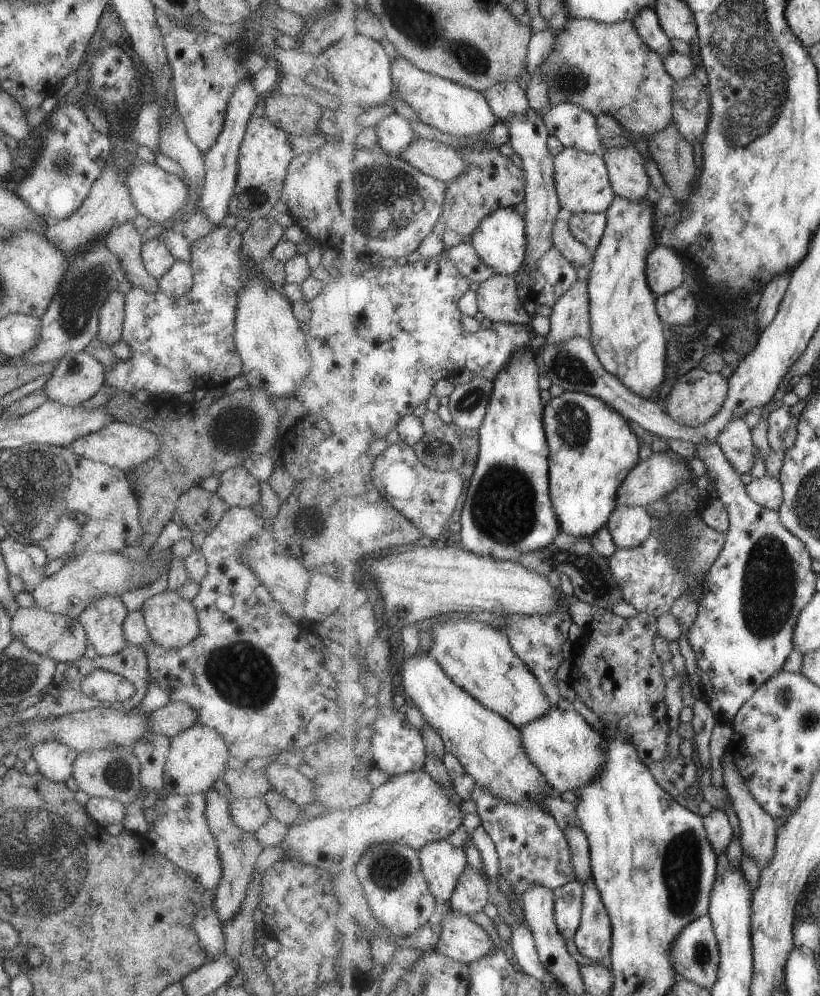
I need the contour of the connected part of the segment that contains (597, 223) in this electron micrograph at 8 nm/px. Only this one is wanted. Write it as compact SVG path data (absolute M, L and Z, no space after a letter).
M605 212L574 214L569 218L573 236L591 250L598 248L606 233L607 223L608 218Z

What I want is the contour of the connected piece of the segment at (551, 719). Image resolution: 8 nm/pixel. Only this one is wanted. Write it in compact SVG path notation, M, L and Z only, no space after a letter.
M553 705L547 714L525 724L520 730L527 756L556 792L577 790L593 782L593 778L603 770L603 762L607 760L607 742L602 734L587 724L585 718L572 708L562 710Z

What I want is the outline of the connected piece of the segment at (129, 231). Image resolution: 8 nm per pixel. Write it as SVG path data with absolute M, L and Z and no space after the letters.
M130 220L113 226L104 240L104 245L119 260L131 288L143 288L147 294L158 291L157 279L151 278L143 266L140 255L141 235L133 228Z

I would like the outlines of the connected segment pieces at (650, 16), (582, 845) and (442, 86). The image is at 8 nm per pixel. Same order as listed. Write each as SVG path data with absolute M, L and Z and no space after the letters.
M645 8L637 14L634 20L635 26L641 38L662 56L669 56L674 52L671 46L671 37L666 33L666 29L661 26L659 15L653 8Z
M569 826L564 830L572 850L572 861L576 878L581 884L594 880L593 866L590 852L590 842L587 833L579 826Z
M403 56L392 61L394 91L415 112L419 121L455 136L483 136L500 122L484 93L421 70Z

